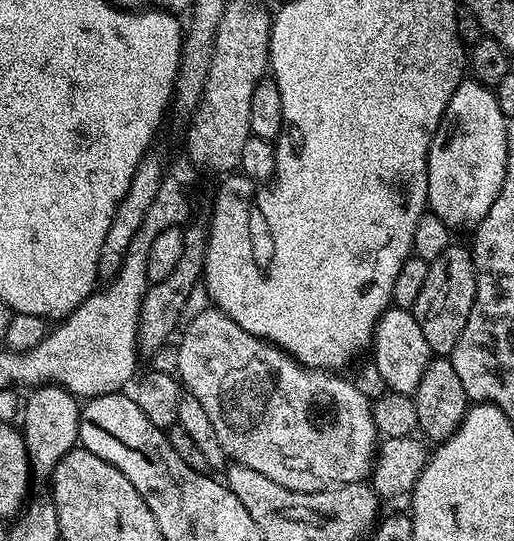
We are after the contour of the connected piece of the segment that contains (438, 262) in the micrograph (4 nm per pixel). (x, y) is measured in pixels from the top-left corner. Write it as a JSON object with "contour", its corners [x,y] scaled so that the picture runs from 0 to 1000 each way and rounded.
{"contour":[[[879,453],[835,486],[835,505],[827,510],[827,529],[811,547],[804,580],[811,601],[819,601],[819,616],[827,616],[827,630],[835,630],[835,645],[854,660],[874,660],[905,610],[905,593],[912,593],[912,571],[920,571],[920,556],[928,549],[928,512],[924,510],[924,473],[891,453]]]}

